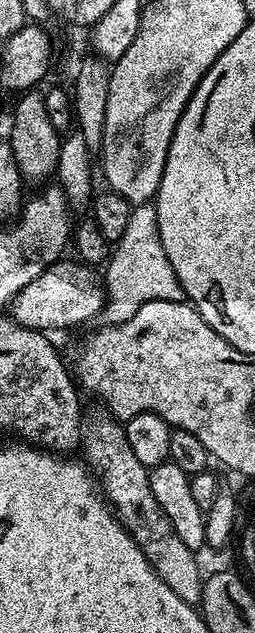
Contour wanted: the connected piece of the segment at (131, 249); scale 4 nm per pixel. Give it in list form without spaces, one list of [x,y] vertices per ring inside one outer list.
[[[147,202],[133,206],[129,224],[111,250],[104,269],[104,280],[105,306],[102,319],[106,325],[128,321],[148,301],[166,300],[181,303],[185,300],[181,283],[162,247],[155,204]]]

